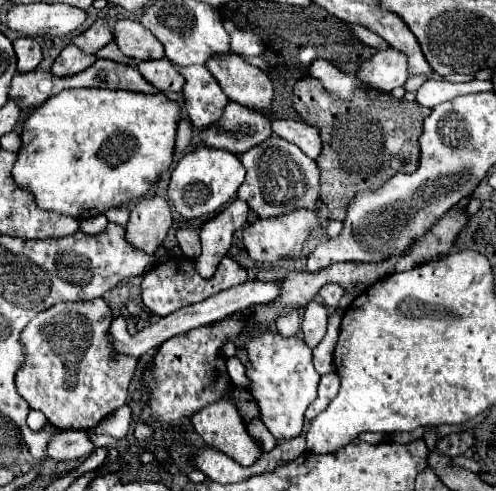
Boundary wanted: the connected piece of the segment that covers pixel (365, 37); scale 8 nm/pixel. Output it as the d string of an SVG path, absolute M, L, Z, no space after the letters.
M349 23L349 27L351 27L353 33L357 35L357 41L361 41L361 43L365 43L365 45L373 45L375 49L387 49L385 41L383 41L379 35L375 35L373 31L369 31L369 29L361 27L361 25L355 25L355 23Z

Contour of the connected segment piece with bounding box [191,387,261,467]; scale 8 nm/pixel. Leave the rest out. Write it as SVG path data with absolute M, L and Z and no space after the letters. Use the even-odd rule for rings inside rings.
M233 387L229 389L229 393L223 399L219 399L217 403L211 403L211 405L203 407L201 411L197 411L191 417L191 427L201 439L205 439L205 445L215 447L221 453L229 455L241 467L251 467L253 463L257 463L257 457L261 457L261 449L259 449L257 441L253 437L249 437L241 413L237 413L237 407L233 401Z

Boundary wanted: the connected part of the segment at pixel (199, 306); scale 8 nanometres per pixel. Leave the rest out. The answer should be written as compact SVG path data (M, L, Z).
M247 281L243 285L237 285L237 287L231 287L231 289L225 289L205 301L199 301L195 305L187 305L183 309L179 309L177 313L171 313L167 317L161 317L157 323L141 329L135 337L131 337L127 333L126 320L119 315L111 329L109 329L109 335L111 335L111 343L115 345L115 351L125 351L125 355L133 355L133 357L141 357L143 353L151 351L151 349L157 349L163 341L171 339L173 335L179 335L179 333L187 333L195 327L203 327L203 325L209 325L209 323L217 323L241 309L247 309L247 307L253 307L253 305L259 305L259 303L271 303L275 301L277 297L281 295L281 289L279 289L279 283L277 281Z

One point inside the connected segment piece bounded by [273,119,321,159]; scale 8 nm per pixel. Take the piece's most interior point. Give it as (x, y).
(306, 137)

